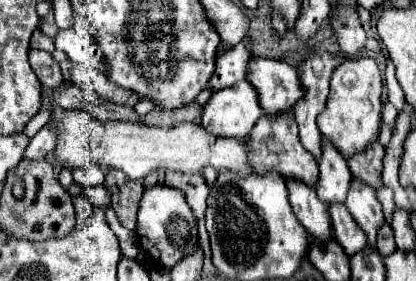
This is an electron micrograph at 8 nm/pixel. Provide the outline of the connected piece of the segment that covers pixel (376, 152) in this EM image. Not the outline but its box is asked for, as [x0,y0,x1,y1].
[349,141,385,189]

